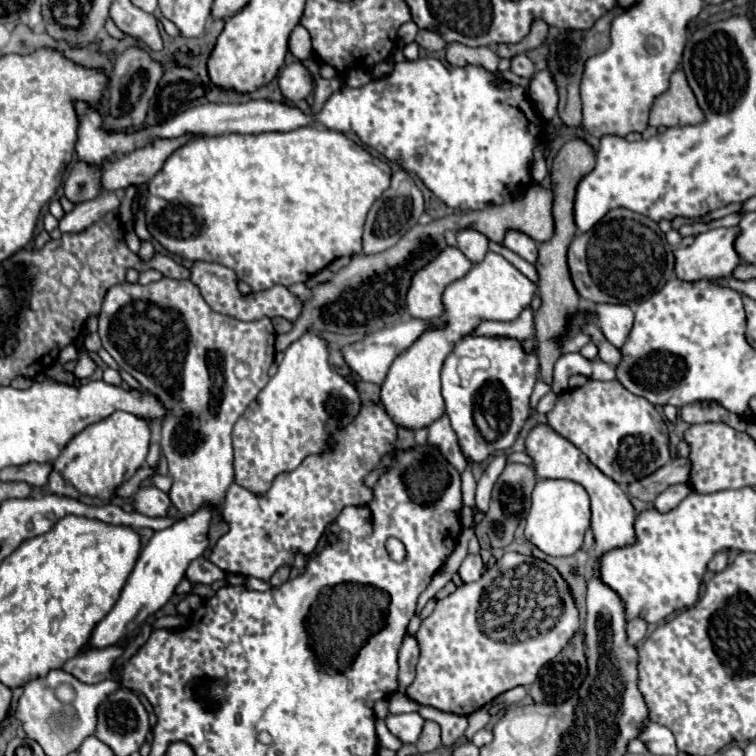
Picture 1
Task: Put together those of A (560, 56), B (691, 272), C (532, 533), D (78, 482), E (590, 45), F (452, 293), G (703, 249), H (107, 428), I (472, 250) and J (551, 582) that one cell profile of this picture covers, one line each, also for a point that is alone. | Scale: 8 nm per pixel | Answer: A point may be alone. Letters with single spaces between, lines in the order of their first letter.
A E
B G
C
D H
F
I
J

